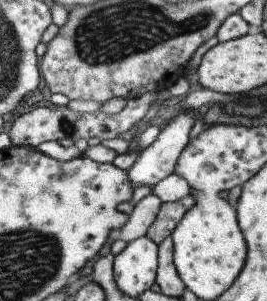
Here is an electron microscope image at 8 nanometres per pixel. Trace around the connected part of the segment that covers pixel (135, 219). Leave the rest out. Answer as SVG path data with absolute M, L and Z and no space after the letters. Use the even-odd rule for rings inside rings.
M149 194L141 198L133 206L127 222L120 228L112 230L108 234L108 239L104 242L104 245L98 249L98 253L95 254L95 258L89 259L84 266L77 272L77 279L89 275L92 271L92 263L100 257L106 256L109 253L112 243L128 243L137 237L144 236L154 216L159 210L162 202L154 195Z

